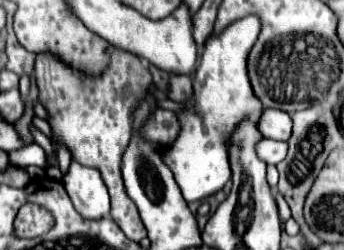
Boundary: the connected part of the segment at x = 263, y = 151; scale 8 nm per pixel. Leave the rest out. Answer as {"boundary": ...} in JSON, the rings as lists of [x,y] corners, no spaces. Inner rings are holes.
{"boundary":[[[262,138],[256,144],[256,154],[262,162],[266,164],[278,164],[280,158],[284,158],[284,154],[288,152],[288,144],[286,142],[278,142],[278,140],[266,140]]]}

